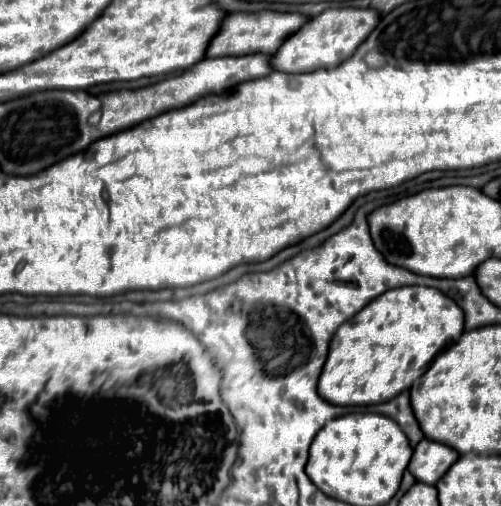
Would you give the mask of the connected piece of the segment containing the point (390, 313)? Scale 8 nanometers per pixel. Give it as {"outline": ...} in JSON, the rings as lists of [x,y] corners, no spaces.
{"outline":[[[401,286],[383,292],[369,302],[357,316],[341,324],[331,340],[329,356],[319,378],[319,394],[339,406],[367,406],[391,400],[423,374],[433,358],[463,334],[463,310],[441,290],[429,286]]]}

